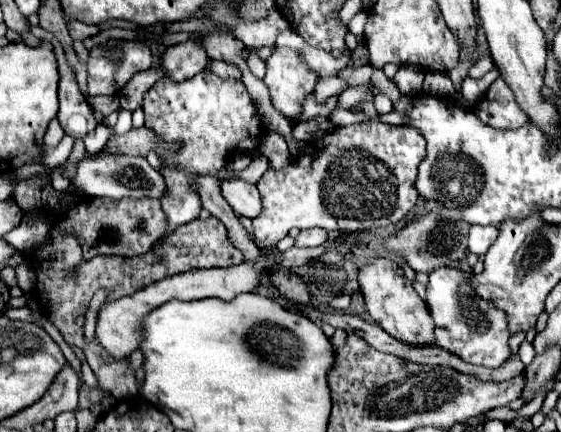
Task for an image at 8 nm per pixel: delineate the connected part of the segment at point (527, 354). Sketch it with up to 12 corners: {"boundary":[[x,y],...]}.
{"boundary":[[525,339],[519,347],[518,355],[528,366],[535,357],[532,343]]}

